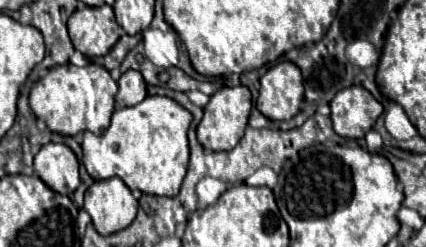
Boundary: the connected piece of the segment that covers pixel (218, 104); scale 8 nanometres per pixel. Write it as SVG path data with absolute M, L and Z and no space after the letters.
M224 86L224 88L220 88L218 92L214 92L210 96L210 102L204 106L204 116L196 128L198 142L206 150L214 150L214 152L232 150L240 142L240 138L244 136L250 108L252 108L252 94L246 86L234 86L234 88Z

